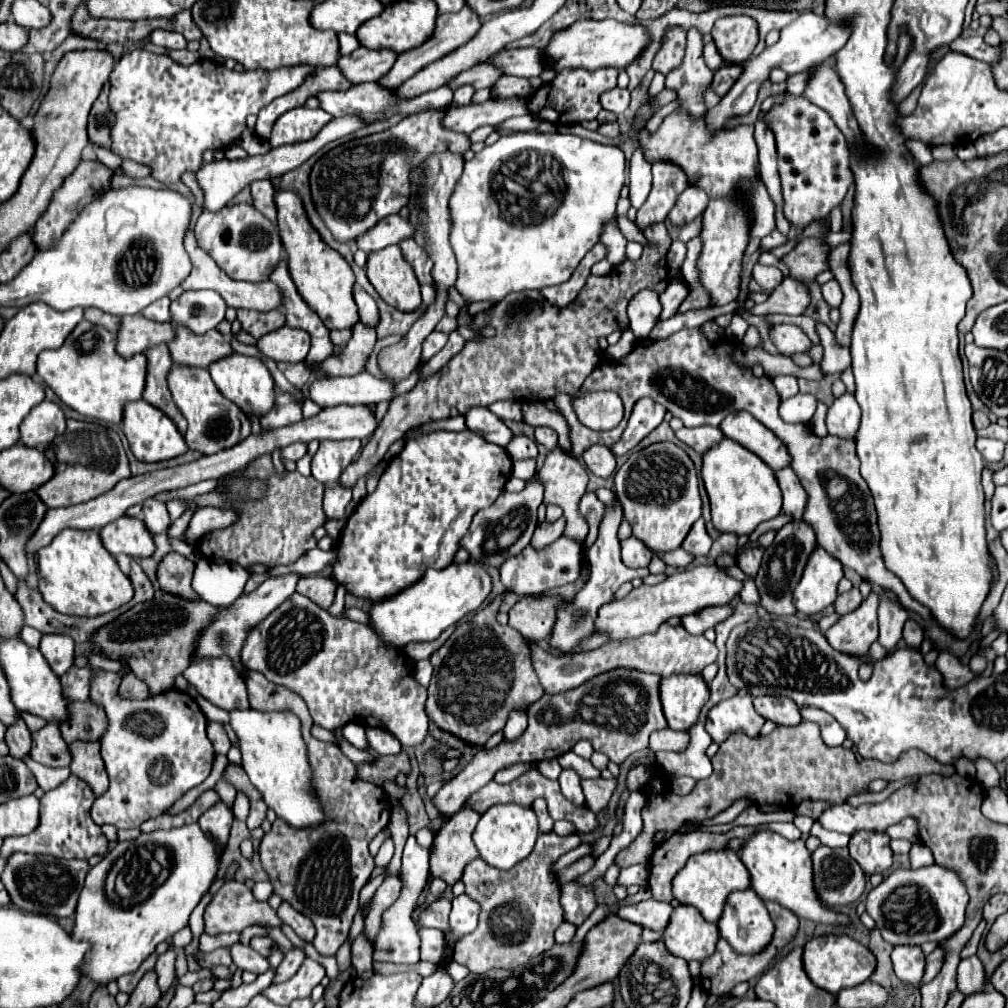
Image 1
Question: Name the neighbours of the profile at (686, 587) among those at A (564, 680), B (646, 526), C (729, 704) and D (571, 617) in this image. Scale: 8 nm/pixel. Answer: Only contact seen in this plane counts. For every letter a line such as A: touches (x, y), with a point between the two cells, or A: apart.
A: touches (637, 636)
B: apart
C: apart
D: touches (597, 614)

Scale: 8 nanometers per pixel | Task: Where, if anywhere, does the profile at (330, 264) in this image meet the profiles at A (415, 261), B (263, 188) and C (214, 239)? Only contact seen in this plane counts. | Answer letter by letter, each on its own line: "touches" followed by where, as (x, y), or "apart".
A: apart
B: touches (276, 208)
C: touches (280, 239)

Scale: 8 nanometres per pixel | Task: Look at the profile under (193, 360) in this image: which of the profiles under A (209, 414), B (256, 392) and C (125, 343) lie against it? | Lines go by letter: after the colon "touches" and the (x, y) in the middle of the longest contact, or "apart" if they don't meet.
A: touches (190, 366)
B: touches (220, 359)
C: touches (175, 335)

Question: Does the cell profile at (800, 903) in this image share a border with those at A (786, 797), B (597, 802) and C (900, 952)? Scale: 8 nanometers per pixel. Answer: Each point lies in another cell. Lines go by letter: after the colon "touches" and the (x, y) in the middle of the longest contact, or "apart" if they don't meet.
A: apart
B: apart
C: apart

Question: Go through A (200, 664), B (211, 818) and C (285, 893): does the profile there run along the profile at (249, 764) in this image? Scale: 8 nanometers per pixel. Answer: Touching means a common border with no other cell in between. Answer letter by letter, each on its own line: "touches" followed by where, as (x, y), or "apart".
A: touches (238, 708)
B: apart
C: touches (308, 764)

